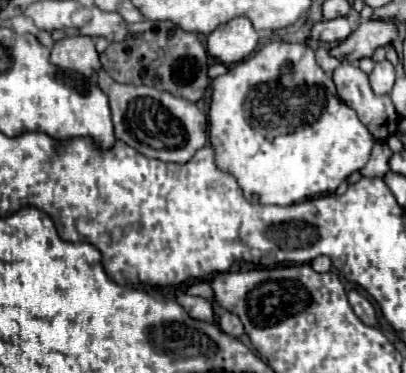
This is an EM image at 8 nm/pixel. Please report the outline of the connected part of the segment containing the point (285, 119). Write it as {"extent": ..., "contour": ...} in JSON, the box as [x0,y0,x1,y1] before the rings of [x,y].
{"extent":[209,40,375,206],"contour":[[[273,40],[267,42],[259,52],[255,52],[253,56],[249,56],[247,60],[235,64],[229,68],[227,74],[219,76],[213,80],[211,84],[213,88],[213,98],[211,98],[211,110],[209,110],[209,138],[211,144],[215,148],[215,156],[217,156],[217,166],[227,170],[229,174],[233,174],[245,194],[245,198],[253,204],[275,204],[275,206],[289,206],[295,202],[301,202],[305,198],[313,198],[319,194],[333,194],[337,190],[337,186],[353,172],[361,170],[371,154],[371,148],[375,144],[373,134],[361,124],[361,120],[357,118],[357,114],[337,98],[335,92],[335,84],[331,80],[331,76],[327,76],[315,62],[315,54],[307,44],[289,44],[289,42],[281,42],[281,40]]]}

